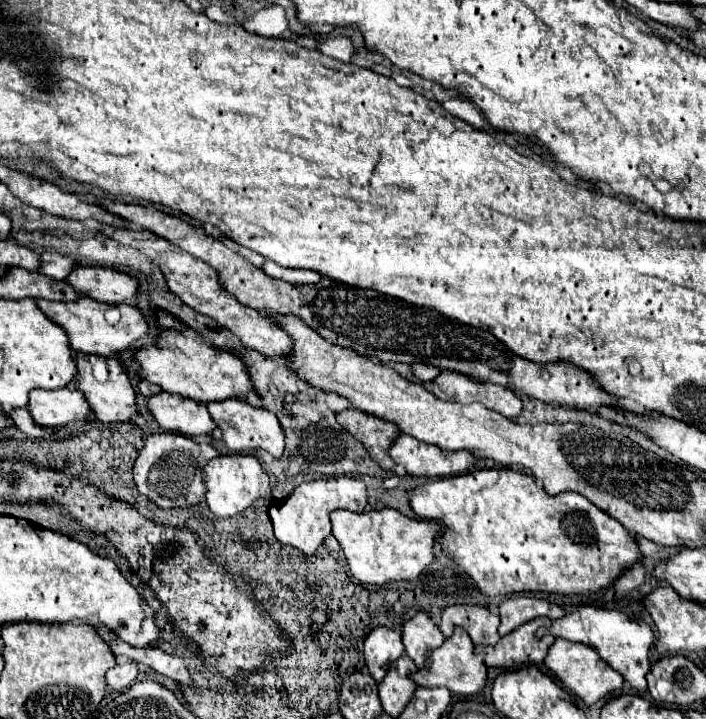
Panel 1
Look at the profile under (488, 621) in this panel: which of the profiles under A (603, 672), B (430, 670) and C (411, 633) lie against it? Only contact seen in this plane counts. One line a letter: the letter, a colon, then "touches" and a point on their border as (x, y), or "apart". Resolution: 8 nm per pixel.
A: apart
B: touches (465, 631)
C: touches (440, 631)

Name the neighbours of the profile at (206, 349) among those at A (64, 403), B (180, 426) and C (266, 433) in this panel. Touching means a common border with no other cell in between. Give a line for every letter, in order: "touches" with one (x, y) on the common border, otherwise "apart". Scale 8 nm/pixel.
A: apart
B: touches (185, 396)
C: touches (227, 398)

